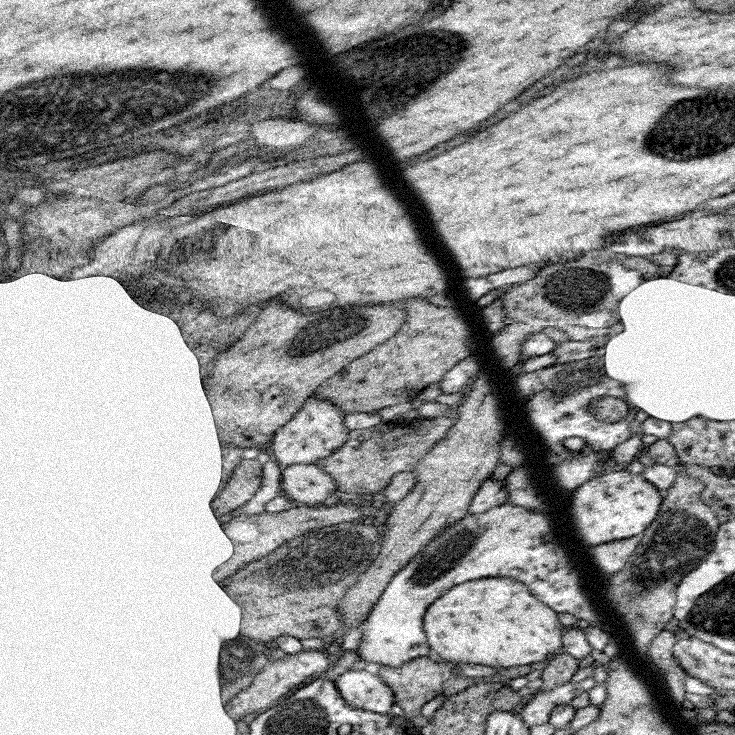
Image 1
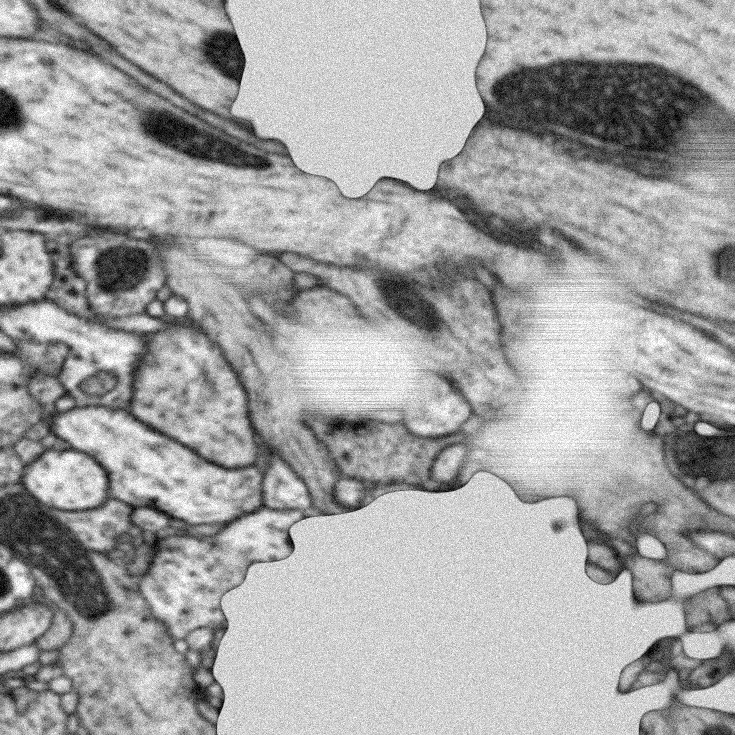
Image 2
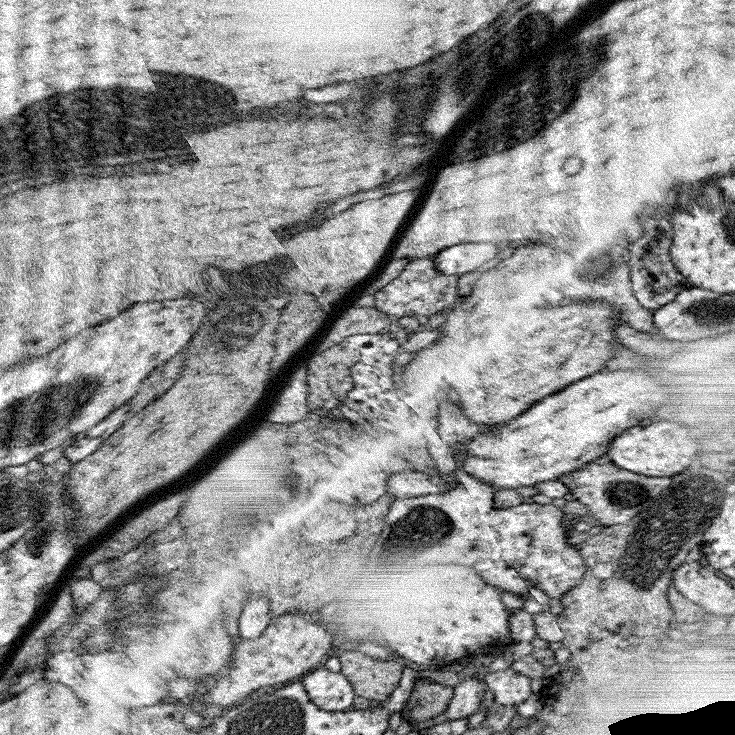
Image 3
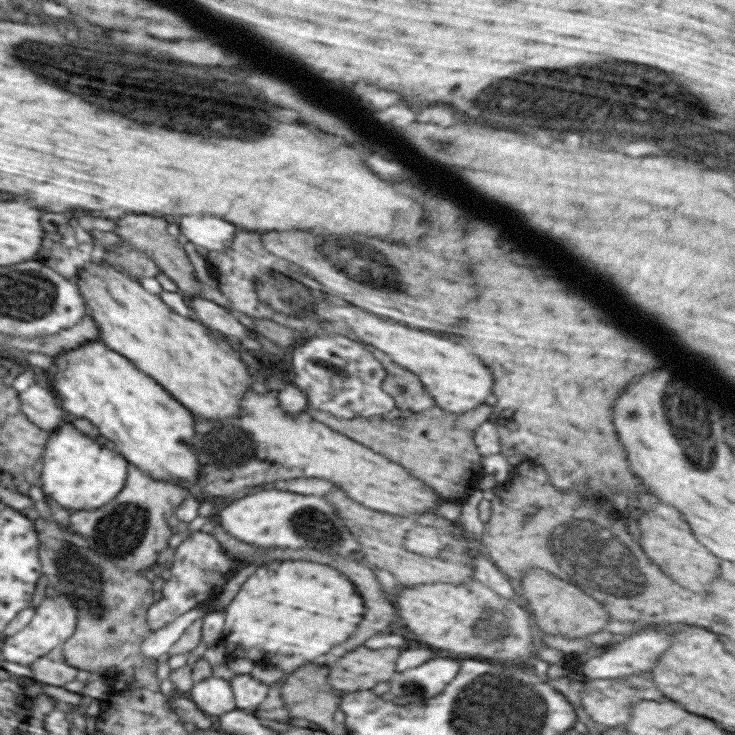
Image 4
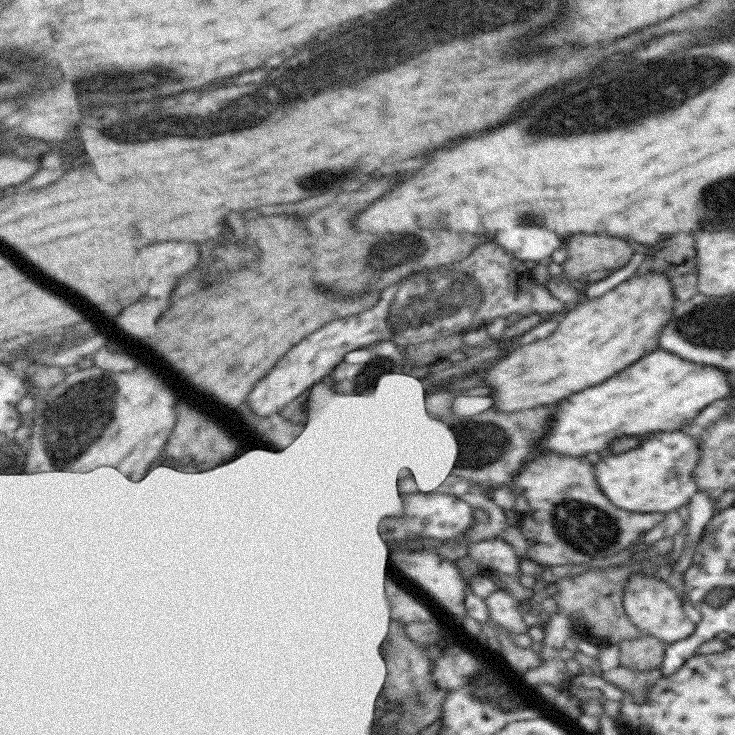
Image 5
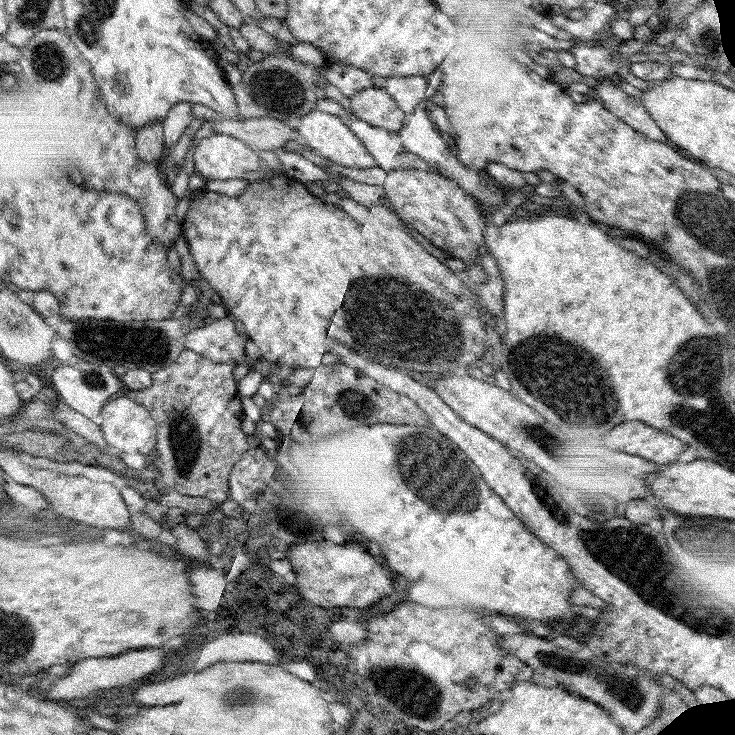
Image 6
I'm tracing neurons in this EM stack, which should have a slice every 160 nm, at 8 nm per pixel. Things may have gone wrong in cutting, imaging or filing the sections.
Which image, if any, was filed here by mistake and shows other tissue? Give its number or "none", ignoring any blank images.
6

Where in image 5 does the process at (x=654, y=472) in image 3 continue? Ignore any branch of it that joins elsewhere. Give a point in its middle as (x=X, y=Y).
(x=656, y=479)

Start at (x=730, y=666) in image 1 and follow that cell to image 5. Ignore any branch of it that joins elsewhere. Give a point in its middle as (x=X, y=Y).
(x=649, y=604)

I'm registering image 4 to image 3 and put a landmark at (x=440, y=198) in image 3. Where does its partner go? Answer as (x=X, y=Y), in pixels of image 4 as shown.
(x=254, y=180)

